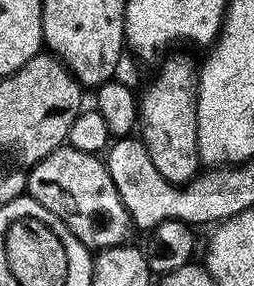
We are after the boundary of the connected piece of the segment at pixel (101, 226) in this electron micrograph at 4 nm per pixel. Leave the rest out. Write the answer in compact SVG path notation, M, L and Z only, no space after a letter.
M70 146L58 149L31 168L27 176L27 192L33 195L37 203L34 205L40 206L50 217L62 220L71 234L75 234L75 238L90 250L128 245L129 235L135 232L130 212L100 155L81 153Z

